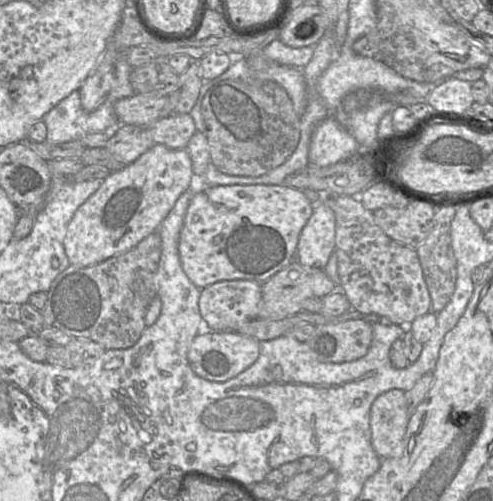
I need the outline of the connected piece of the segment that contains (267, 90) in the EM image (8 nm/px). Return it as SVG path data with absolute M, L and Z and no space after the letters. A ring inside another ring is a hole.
M223 80L213 85L201 102L201 112L205 121L205 135L208 140L210 161L222 173L231 176L258 177L283 164L295 151L300 140L300 116L295 112L287 92L277 83L269 80Z

